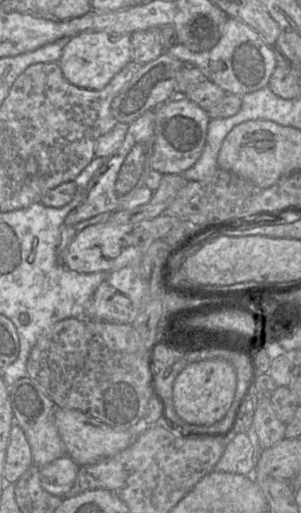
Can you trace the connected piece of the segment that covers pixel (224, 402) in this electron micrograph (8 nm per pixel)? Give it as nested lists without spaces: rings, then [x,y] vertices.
[[[207,359],[191,363],[175,378],[173,404],[177,414],[187,423],[209,426],[224,418],[236,391],[236,371],[225,359]]]

